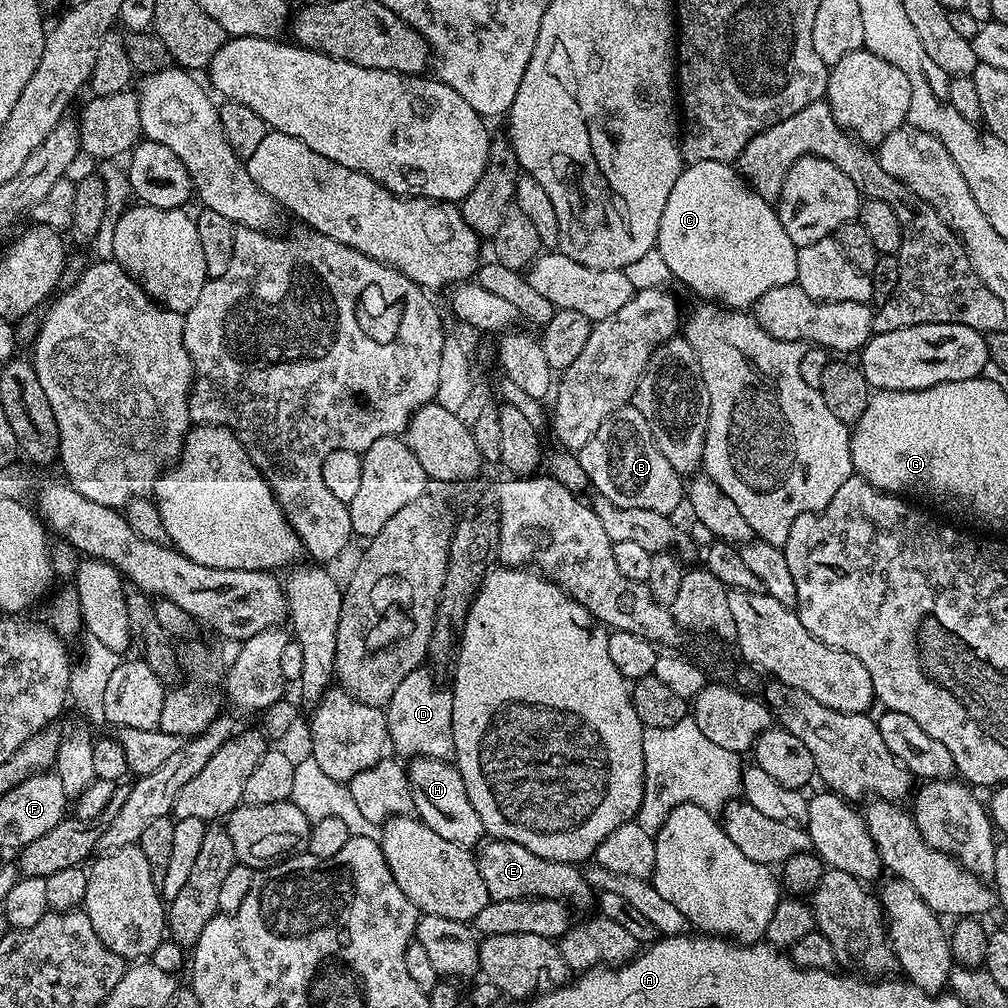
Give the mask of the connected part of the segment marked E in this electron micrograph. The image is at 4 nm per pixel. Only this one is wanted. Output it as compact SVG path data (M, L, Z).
M489 839L487 842L481 843L476 856L476 865L482 874L482 882L486 882L489 900L526 900L529 898L563 900L573 909L584 908L591 900L592 903L594 900L594 889L588 885L583 871L577 865L538 858L538 854L530 854L530 850L526 850L526 846L518 846L518 842Z

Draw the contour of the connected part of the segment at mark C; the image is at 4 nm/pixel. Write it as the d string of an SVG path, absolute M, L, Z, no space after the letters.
M703 160L702 162L688 164L685 167L684 173L678 178L678 182L674 182L674 190L670 190L670 198L666 198L666 210L662 210L662 222L658 226L655 251L662 254L669 273L675 279L677 276L686 287L697 292L700 298L707 298L717 305L733 310L751 309L756 300L762 298L762 294L766 294L766 290L774 290L774 286L796 283L796 254L798 249L794 242L790 242L790 234L786 234L786 230L782 226L779 211L769 201L762 199L731 163L723 164L713 160Z

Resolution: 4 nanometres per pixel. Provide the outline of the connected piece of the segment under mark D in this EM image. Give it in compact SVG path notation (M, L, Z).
M427 667L416 668L390 697L386 705L388 717L388 739L391 747L401 752L401 757L425 756L435 760L448 760L456 751L452 733L452 711L454 702L447 687L439 688L436 680L427 672Z

